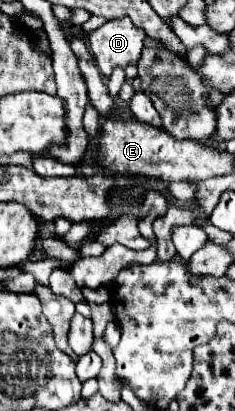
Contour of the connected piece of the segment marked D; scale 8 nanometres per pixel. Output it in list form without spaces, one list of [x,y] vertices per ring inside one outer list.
[[[129,17],[113,19],[89,33],[91,53],[99,71],[109,77],[113,67],[137,65],[143,51],[143,29],[135,27]]]

